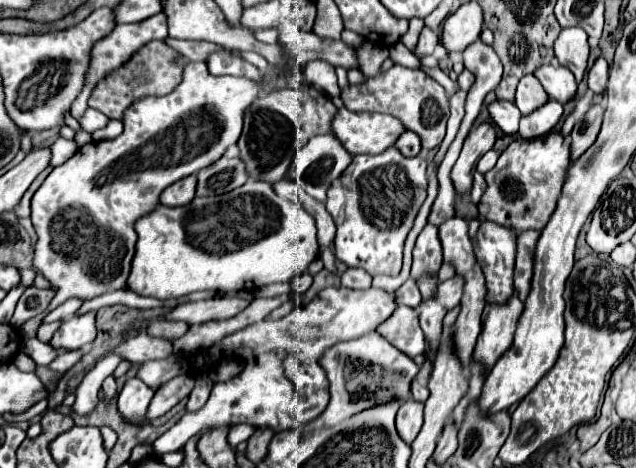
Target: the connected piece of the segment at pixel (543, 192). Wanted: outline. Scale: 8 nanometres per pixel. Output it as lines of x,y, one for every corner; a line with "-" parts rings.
549,132
533,140
511,142
497,164
485,174
487,190
479,202
479,216
483,220
501,224
515,232
541,230
553,214
561,184
571,166
571,150
561,132

